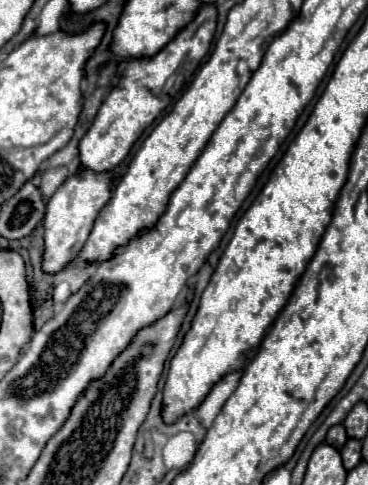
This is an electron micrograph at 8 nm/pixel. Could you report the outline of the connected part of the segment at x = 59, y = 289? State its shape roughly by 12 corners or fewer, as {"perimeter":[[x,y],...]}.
{"perimeter":[[68,282],[54,286],[52,302],[64,304],[70,298],[72,290]]}

